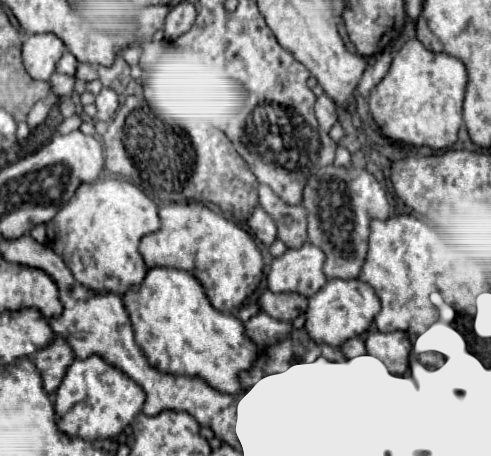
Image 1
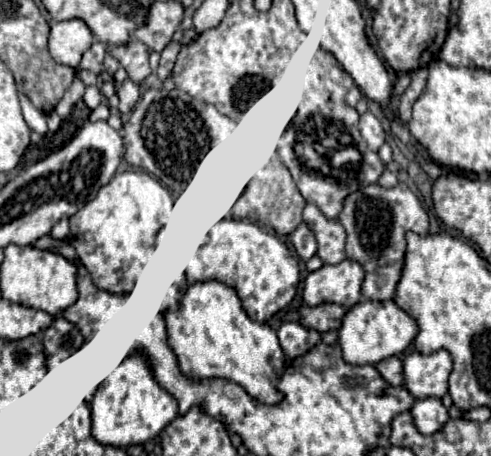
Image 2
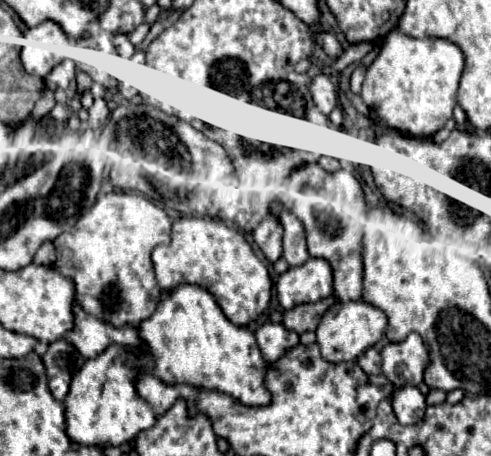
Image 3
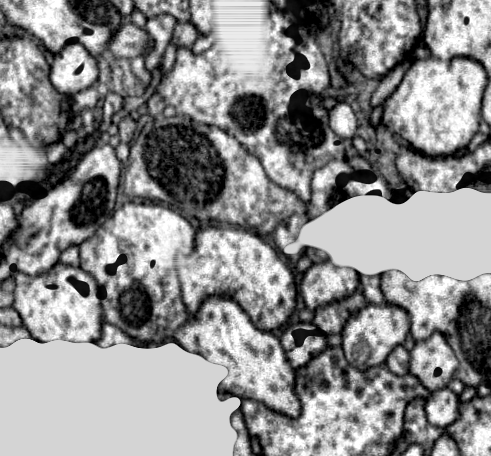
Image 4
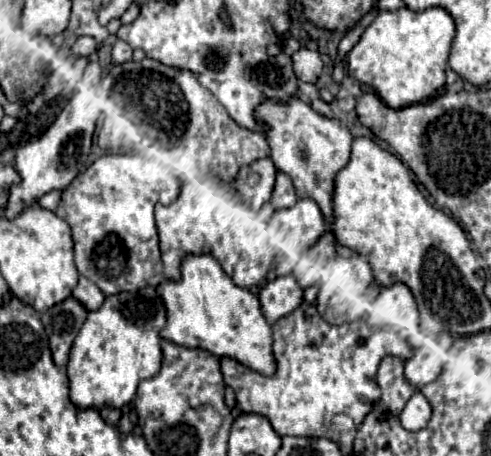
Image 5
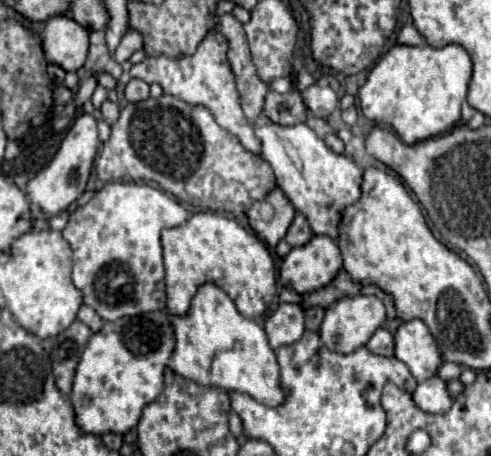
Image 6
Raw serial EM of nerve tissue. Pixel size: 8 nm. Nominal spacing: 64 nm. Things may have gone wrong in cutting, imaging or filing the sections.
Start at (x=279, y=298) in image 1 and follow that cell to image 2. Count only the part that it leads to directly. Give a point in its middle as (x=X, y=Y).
(x=323, y=318)

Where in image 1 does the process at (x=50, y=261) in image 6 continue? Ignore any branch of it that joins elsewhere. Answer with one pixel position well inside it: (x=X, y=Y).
(x=8, y=288)

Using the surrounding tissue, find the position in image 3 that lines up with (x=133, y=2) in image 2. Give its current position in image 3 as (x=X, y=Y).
(x=102, y=1)

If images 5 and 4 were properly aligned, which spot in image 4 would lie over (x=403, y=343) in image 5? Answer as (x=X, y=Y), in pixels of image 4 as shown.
(x=430, y=386)

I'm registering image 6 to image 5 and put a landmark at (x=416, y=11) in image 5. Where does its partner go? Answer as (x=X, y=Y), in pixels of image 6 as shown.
(x=431, y=50)

